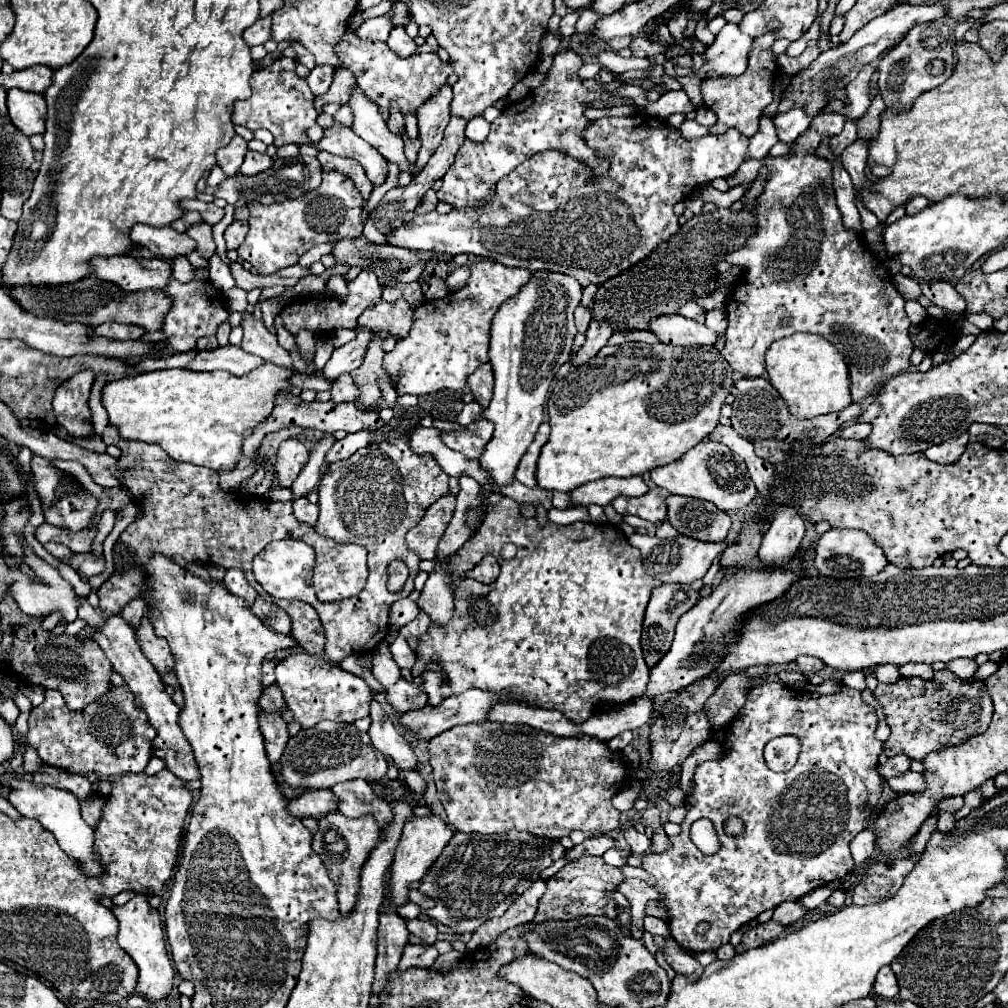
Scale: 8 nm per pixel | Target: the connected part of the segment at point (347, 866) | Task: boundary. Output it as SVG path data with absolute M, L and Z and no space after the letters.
M329 812L319 820L319 830L313 836L313 848L321 856L327 868L331 868L331 876L337 884L337 900L339 910L351 912L355 906L357 890L359 890L359 870L361 864L367 860L375 844L379 842L379 826L373 816L361 816L361 818L347 818L341 812Z

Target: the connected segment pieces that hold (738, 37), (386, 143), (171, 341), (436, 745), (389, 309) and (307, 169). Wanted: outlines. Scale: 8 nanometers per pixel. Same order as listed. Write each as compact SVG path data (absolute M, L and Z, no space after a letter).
M725 24L715 36L715 42L705 50L703 66L699 68L701 78L711 76L739 76L747 68L747 56L753 38L743 34L739 24Z
M359 86L353 88L349 106L353 112L353 130L357 136L377 148L385 160L397 162L399 170L411 168L411 172L417 172L417 168L411 166L403 154L403 140L389 132L377 104L371 102L371 98Z
M171 278L169 284L163 288L163 292L171 298L171 310L167 312L161 332L167 336L163 340L161 350L155 354L157 358L169 358L179 352L189 352L197 346L197 340L201 336L215 336L217 326L229 318L229 310L225 306L223 292L215 288L209 280L191 280L187 284L181 284L179 280Z
M483 722L483 724L469 724L469 726L455 726L435 738L429 740L429 762L433 766L433 774L435 774L435 784L437 784L437 794L439 800L445 806L447 818L449 822L459 830L459 832L467 832L467 834L503 834L509 830L525 830L531 832L533 836L539 838L551 838L551 840L559 840L563 836L569 836L573 830L581 830L585 834L607 834L611 830L615 830L619 826L619 810L613 808L611 798L621 790L623 786L623 774L625 774L625 766L623 766L623 758L619 758L617 754L611 754L611 750L607 748L605 742L595 740L590 736L579 735L577 738L555 738L553 734L545 734L539 730L533 730L529 726L523 724L503 724L503 722Z
M407 300L397 302L379 302L373 308L367 308L357 320L361 328L371 328L371 332L391 332L393 340L401 340L411 330L413 308Z
M277 158L273 168L269 168L267 172L259 172L259 176L243 176L241 172L237 172L235 176L231 178L225 178L217 188L217 198L223 198L227 204L235 204L241 196L245 196L245 202L249 204L251 200L259 200L259 204L277 204L277 202L283 202L283 200L291 200L295 196L303 196L311 190L315 190L319 184L321 184L321 164L315 160L315 158L309 158L307 160L303 158L287 158L287 160L281 160Z

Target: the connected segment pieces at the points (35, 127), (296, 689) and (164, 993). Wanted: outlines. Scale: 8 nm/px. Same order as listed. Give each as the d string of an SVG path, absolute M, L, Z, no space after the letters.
M7 90L7 110L15 128L21 130L25 136L45 132L47 110L43 96L35 96L35 92Z
M307 652L289 654L285 660L277 662L275 676L287 706L293 710L293 720L303 728L311 728L321 720L355 722L369 714L369 700L373 694L367 682L351 672L345 672L339 664L327 662L323 656L311 656Z
M135 894L135 898L131 898L127 904L115 906L113 914L119 920L117 942L133 958L133 962L139 968L139 980L137 980L135 992L145 996L151 1002L165 1000L171 994L175 972L173 972L167 948L165 948L165 936L163 936L163 928L161 928L161 920L159 920L157 910L149 906L147 896Z

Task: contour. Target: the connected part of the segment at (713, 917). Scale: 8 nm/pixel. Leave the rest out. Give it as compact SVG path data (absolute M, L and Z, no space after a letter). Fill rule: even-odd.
M765 682L749 690L745 706L727 726L725 756L719 762L703 762L695 770L695 790L687 796L687 816L681 824L683 832L671 836L671 848L661 854L645 854L641 868L655 880L655 890L661 894L655 902L667 912L671 936L689 952L717 950L729 942L729 936L761 912L779 906L785 900L799 900L803 894L843 878L853 870L849 842L867 828L867 806L873 810L881 796L881 776L873 770L879 762L883 742L875 738L877 714L873 706L861 700L861 692L841 686L837 694L812 698L808 692L795 692L779 682ZM781 734L795 734L801 740L801 752L791 772L777 774L763 760L765 744ZM729 816L739 816L745 822L745 832L727 836L723 822ZM709 818L717 830L721 848L717 854L703 854L689 838L689 828L695 820ZM707 920L711 928L705 936L695 934L695 926Z

